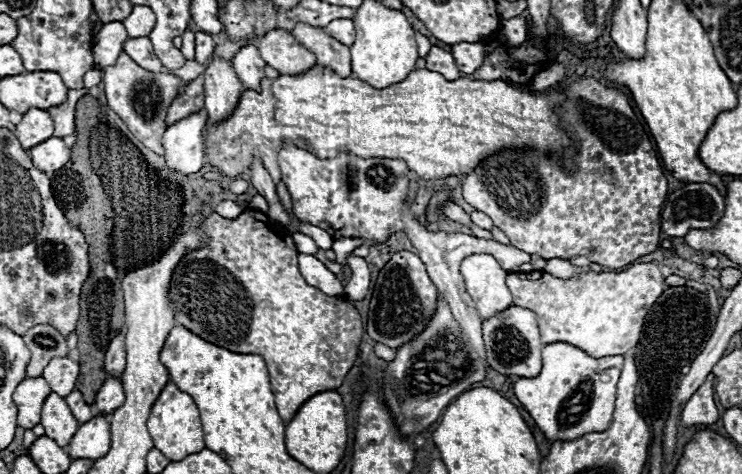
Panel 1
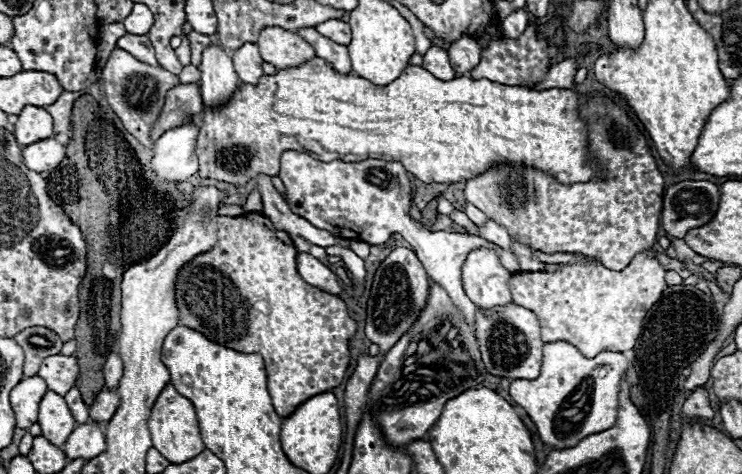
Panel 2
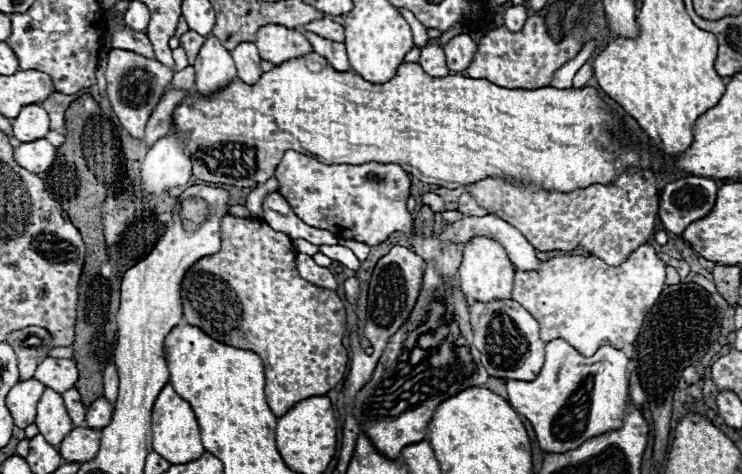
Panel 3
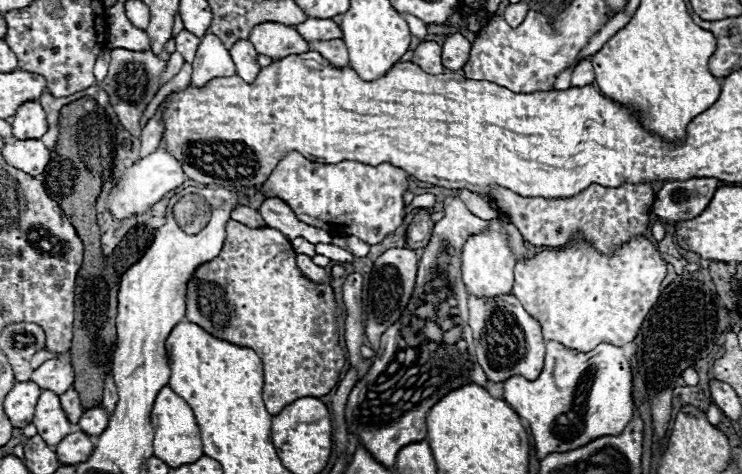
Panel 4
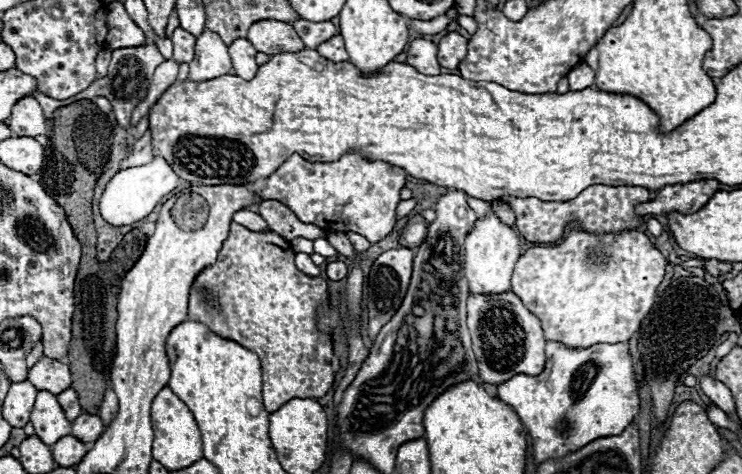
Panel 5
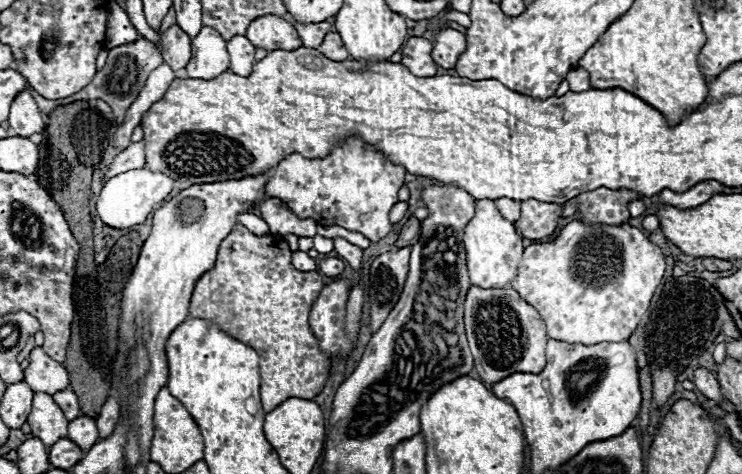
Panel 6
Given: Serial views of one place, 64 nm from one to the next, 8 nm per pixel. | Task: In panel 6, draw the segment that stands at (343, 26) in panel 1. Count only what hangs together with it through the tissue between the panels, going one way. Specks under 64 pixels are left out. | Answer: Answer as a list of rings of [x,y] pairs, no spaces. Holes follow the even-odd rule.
[[[294,22],[294,28],[306,48],[318,48],[322,44],[324,36],[332,30],[332,24],[328,24],[328,22],[318,22],[318,24]]]

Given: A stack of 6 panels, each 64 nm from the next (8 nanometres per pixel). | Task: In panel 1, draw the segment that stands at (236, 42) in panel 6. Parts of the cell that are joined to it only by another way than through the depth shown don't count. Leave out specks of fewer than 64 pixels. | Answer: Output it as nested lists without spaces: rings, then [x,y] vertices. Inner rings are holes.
[[[246,44],[240,48],[232,60],[234,70],[244,84],[246,90],[260,90],[260,82],[264,80],[264,66],[266,62],[262,60],[258,48],[254,44]]]

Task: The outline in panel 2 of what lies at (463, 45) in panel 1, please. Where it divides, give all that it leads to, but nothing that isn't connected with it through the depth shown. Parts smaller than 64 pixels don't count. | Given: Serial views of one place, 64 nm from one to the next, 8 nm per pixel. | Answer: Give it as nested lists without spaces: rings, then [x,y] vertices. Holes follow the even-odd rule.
[[[460,38],[460,40],[456,40],[456,42],[450,44],[448,54],[450,54],[452,68],[454,68],[458,74],[468,74],[470,70],[474,70],[474,68],[480,64],[482,48],[480,48],[480,44],[478,44],[476,40],[472,40],[472,38]]]

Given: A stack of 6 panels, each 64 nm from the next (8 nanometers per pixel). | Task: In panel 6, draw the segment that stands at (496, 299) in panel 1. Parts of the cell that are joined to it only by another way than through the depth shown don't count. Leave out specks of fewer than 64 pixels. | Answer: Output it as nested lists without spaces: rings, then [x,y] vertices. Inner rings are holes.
[[[478,200],[476,214],[466,226],[464,246],[468,254],[468,274],[470,282],[480,288],[508,288],[518,270],[522,252],[524,252],[524,238],[518,234],[512,222],[504,220],[492,200]]]

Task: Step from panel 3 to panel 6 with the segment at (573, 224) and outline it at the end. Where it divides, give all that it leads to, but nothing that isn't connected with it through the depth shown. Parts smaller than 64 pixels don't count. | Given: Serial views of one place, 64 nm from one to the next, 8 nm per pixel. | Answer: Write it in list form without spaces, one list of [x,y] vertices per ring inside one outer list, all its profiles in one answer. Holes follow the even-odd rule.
[[[596,188],[576,196],[578,212],[584,224],[604,224],[604,226],[622,226],[632,218],[628,204],[642,200],[642,194],[632,190],[610,190]],[[520,200],[520,218],[516,228],[528,240],[552,238],[558,232],[558,222],[562,218],[562,204]]]

